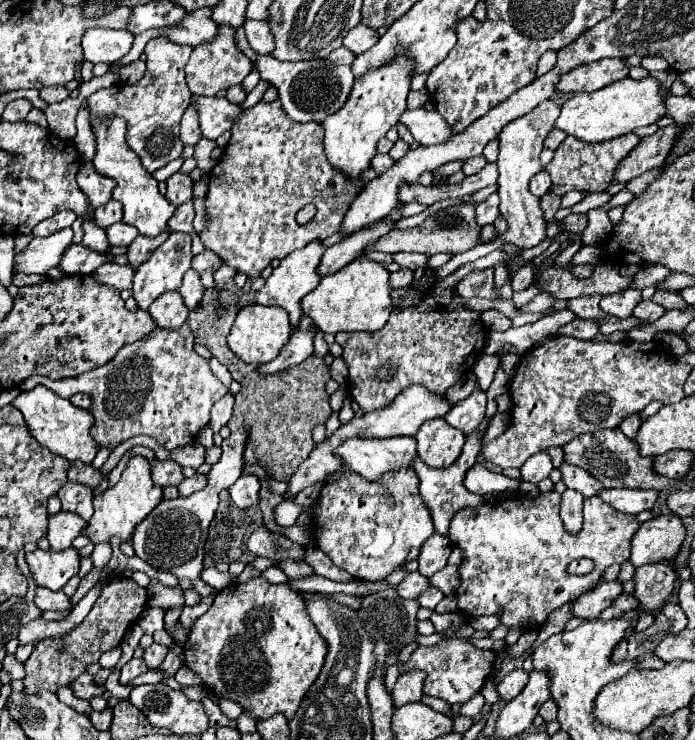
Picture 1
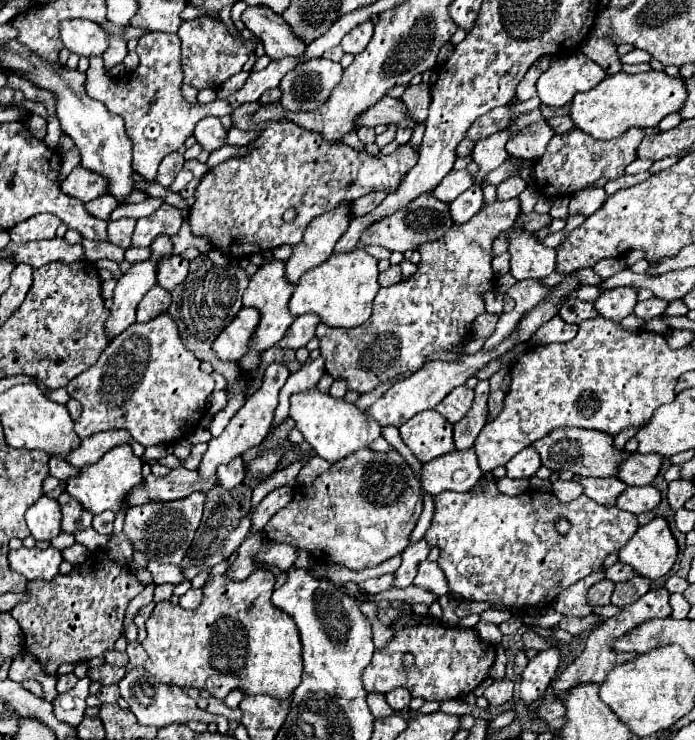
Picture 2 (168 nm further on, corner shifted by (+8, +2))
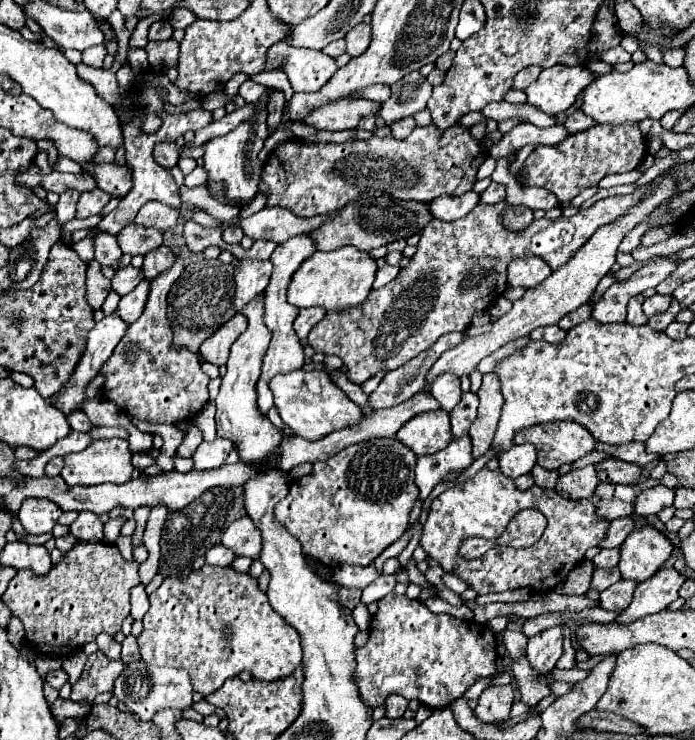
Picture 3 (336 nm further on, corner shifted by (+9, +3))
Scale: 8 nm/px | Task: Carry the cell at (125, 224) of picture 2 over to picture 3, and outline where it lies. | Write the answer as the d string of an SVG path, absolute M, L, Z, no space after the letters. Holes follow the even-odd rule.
M131 223L117 235L117 241L123 253L145 255L163 243L163 233L151 227L139 227Z

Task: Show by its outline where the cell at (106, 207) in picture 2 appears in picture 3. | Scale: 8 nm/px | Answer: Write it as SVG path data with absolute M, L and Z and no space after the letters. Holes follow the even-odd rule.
M101 189L81 193L79 203L77 203L77 213L75 213L75 217L77 217L77 219L87 219L87 217L91 217L91 215L101 213L101 209L109 203L109 199L111 199L111 195L107 195L107 193L101 191Z

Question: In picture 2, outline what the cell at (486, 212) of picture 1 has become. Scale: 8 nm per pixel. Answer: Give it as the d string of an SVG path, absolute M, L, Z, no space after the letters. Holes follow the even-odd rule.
M474 184L474 186L468 188L466 192L462 192L456 200L450 202L450 212L452 212L454 224L464 224L464 222L468 222L482 206L484 206L482 188L480 188L478 184Z

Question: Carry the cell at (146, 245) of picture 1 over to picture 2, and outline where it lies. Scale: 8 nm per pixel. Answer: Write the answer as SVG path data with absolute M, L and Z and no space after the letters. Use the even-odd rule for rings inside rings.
M162 204L146 218L138 218L132 242L134 246L150 246L160 234L176 234L182 224L182 214L174 206Z

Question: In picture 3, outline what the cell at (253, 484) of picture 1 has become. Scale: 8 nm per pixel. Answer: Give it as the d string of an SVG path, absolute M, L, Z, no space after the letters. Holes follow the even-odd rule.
M217 437L211 443L203 441L197 447L197 451L193 453L195 469L217 469L217 467L221 467L231 449L233 449L233 443L229 439L223 439L223 437Z

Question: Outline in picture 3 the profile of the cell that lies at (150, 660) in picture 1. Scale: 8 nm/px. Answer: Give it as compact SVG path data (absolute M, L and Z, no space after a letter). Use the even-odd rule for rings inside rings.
M127 635L123 645L123 653L121 653L121 661L123 663L131 663L131 661L141 661L141 653L137 647L137 639L133 635Z

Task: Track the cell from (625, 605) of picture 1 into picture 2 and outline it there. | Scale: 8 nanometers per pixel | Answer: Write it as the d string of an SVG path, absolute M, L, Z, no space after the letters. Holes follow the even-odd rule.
M590 614L590 616L586 616L586 618L562 618L558 624L562 626L560 630L566 630L566 632L572 632L574 636L578 636L580 632L584 632L584 630L588 630L590 626L594 626L594 624L598 624L598 622L602 622L596 614Z

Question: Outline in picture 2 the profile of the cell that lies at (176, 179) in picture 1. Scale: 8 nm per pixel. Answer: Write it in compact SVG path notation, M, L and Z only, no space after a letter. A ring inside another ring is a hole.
M172 152L172 154L168 154L168 156L162 160L162 164L160 164L158 180L156 180L156 182L168 188L168 186L174 182L176 174L182 170L182 166L184 166L184 158L182 158L180 152Z

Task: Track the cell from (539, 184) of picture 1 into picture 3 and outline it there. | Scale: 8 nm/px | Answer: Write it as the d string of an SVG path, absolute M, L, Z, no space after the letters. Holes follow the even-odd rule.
M491 183L483 193L481 193L481 203L489 203L489 205L495 205L495 203L499 203L499 201L503 201L505 199L505 185L501 185L501 183Z

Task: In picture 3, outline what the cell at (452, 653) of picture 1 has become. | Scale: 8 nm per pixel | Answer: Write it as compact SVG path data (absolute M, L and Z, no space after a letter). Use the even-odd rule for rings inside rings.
M387 595L379 601L379 611L371 619L371 637L365 647L357 649L357 687L363 701L371 707L379 707L391 693L403 695L405 699L419 699L431 709L449 707L455 699L475 683L477 677L495 675L497 667L497 641L489 625L477 621L465 621L447 613L431 613L421 601L411 601L405 595Z

